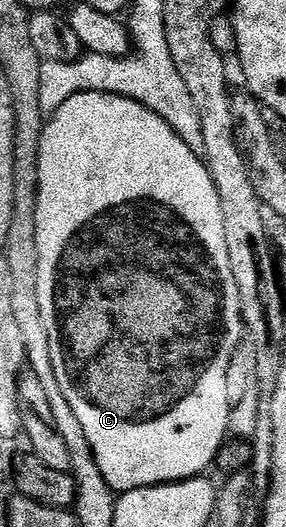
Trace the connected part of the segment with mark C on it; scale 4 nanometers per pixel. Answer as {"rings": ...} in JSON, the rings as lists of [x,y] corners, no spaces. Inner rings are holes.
{"rings":[[[90,92],[90,93],[89,93],[89,94],[75,94],[75,95],[74,95],[74,96],[70,96],[70,100],[66,100],[66,101],[65,101],[65,102],[64,102],[64,103],[63,103],[63,104],[62,104],[62,108],[58,108],[58,109],[57,109],[57,110],[56,110],[56,113],[55,113],[55,114],[53,114],[53,115],[51,115],[51,117],[49,117],[49,118],[48,118],[48,119],[47,119],[47,122],[46,122],[46,125],[45,125],[45,128],[44,128],[44,133],[43,133],[43,134],[41,134],[41,135],[40,135],[40,163],[39,163],[39,164],[38,164],[38,200],[37,200],[37,201],[36,201],[36,223],[37,223],[37,224],[38,224],[38,305],[40,305],[40,307],[42,307],[42,320],[46,320],[46,332],[47,332],[47,333],[48,333],[48,334],[49,334],[49,335],[50,335],[50,357],[52,357],[52,359],[54,359],[54,376],[58,376],[58,384],[62,384],[62,393],[64,393],[64,395],[65,395],[65,396],[66,396],[66,400],[70,400],[70,408],[74,408],[74,416],[78,416],[78,420],[79,420],[79,422],[80,422],[80,423],[82,423],[82,429],[84,429],[84,430],[85,430],[85,432],[86,432],[86,440],[90,440],[90,448],[94,448],[94,456],[95,456],[95,457],[96,457],[96,459],[97,459],[97,460],[98,460],[98,468],[102,468],[102,476],[106,476],[106,484],[110,484],[110,485],[111,485],[111,486],[112,486],[112,488],[113,488],[113,490],[115,490],[115,491],[117,491],[117,492],[123,492],[123,491],[125,491],[125,490],[137,490],[137,489],[138,489],[138,488],[142,488],[142,487],[143,487],[143,486],[163,486],[163,485],[165,485],[165,484],[167,484],[167,483],[169,483],[169,482],[182,482],[182,481],[184,481],[184,479],[185,479],[185,478],[195,478],[195,477],[197,477],[197,476],[200,476],[200,475],[203,475],[203,474],[204,474],[204,473],[205,473],[205,471],[204,471],[204,469],[206,469],[206,468],[207,468],[207,466],[209,466],[209,467],[211,467],[211,466],[212,466],[212,465],[213,465],[213,463],[215,463],[215,460],[216,460],[216,454],[217,454],[217,453],[219,453],[219,451],[220,451],[220,448],[221,448],[221,446],[222,446],[222,445],[224,445],[224,443],[225,443],[225,442],[226,442],[226,439],[227,439],[227,438],[228,438],[228,437],[229,437],[229,431],[228,431],[228,421],[229,421],[229,420],[230,420],[230,416],[231,416],[231,410],[232,410],[232,408],[233,408],[233,406],[231,406],[231,404],[229,404],[229,403],[228,403],[228,397],[227,397],[227,396],[226,396],[226,368],[230,368],[230,360],[231,360],[231,359],[232,359],[232,357],[234,357],[234,355],[236,355],[236,351],[237,351],[237,350],[239,350],[239,349],[240,349],[240,347],[241,347],[241,345],[242,345],[242,343],[243,343],[243,342],[244,342],[244,341],[245,341],[245,338],[246,338],[246,331],[245,331],[245,329],[244,329],[244,317],[243,317],[243,316],[242,316],[242,304],[241,304],[241,303],[240,303],[240,297],[239,297],[239,296],[238,296],[238,284],[234,284],[234,268],[230,268],[230,248],[229,248],[229,247],[228,247],[228,245],[227,245],[227,244],[226,244],[226,220],[225,220],[225,219],[224,219],[224,213],[223,213],[223,212],[222,212],[222,200],[221,200],[221,199],[220,199],[220,196],[219,196],[219,194],[218,194],[218,188],[217,188],[217,187],[216,187],[216,185],[215,185],[215,184],[214,184],[214,180],[213,180],[213,179],[212,179],[212,173],[211,173],[211,172],[209,172],[209,170],[208,170],[208,168],[207,168],[207,165],[205,165],[205,163],[204,163],[204,162],[203,162],[203,161],[202,161],[202,158],[201,158],[201,155],[200,155],[200,158],[199,158],[199,156],[198,156],[198,155],[196,155],[196,153],[197,153],[197,151],[196,151],[196,150],[195,150],[195,149],[193,149],[193,147],[191,147],[191,146],[189,146],[189,145],[188,145],[188,143],[187,143],[187,142],[184,142],[184,141],[182,141],[182,139],[180,139],[180,138],[179,138],[179,137],[178,137],[178,135],[176,135],[176,134],[175,134],[175,133],[174,133],[174,131],[172,131],[172,129],[170,129],[170,127],[169,127],[169,126],[168,126],[168,123],[166,123],[166,122],[164,122],[164,121],[163,121],[163,120],[162,120],[162,119],[161,119],[161,118],[160,118],[160,117],[159,117],[159,116],[158,116],[158,115],[157,115],[157,114],[155,114],[155,112],[153,112],[153,110],[151,110],[151,109],[150,109],[150,108],[146,108],[146,107],[145,107],[145,106],[143,106],[143,105],[142,105],[142,104],[138,104],[138,103],[137,103],[137,102],[136,102],[136,101],[135,101],[135,100],[134,100],[134,99],[133,99],[133,98],[123,98],[123,97],[122,97],[122,95],[121,95],[121,94],[99,94],[99,93],[98,93],[98,92]]]}

